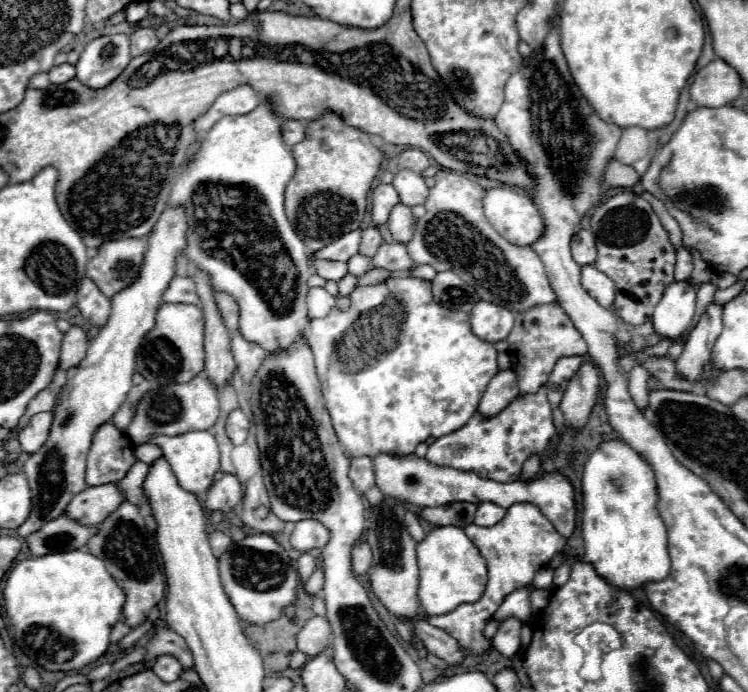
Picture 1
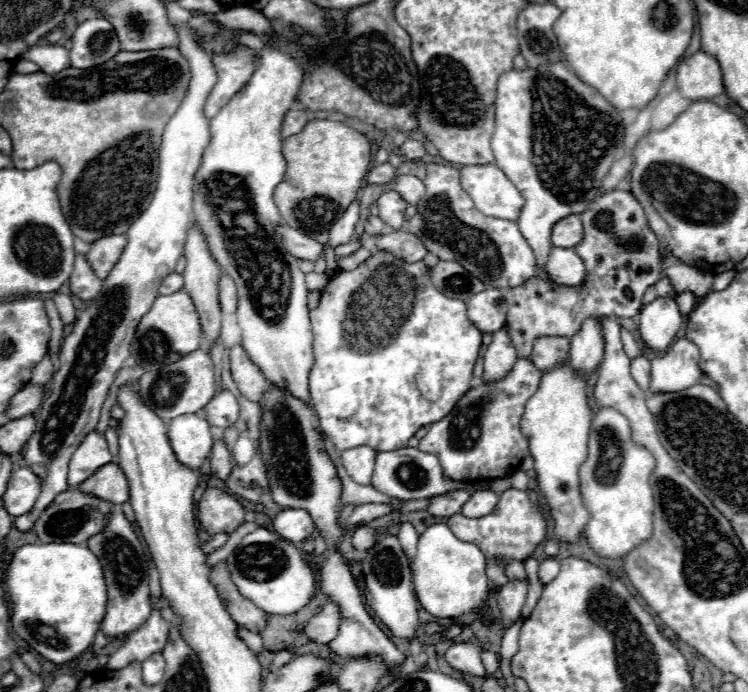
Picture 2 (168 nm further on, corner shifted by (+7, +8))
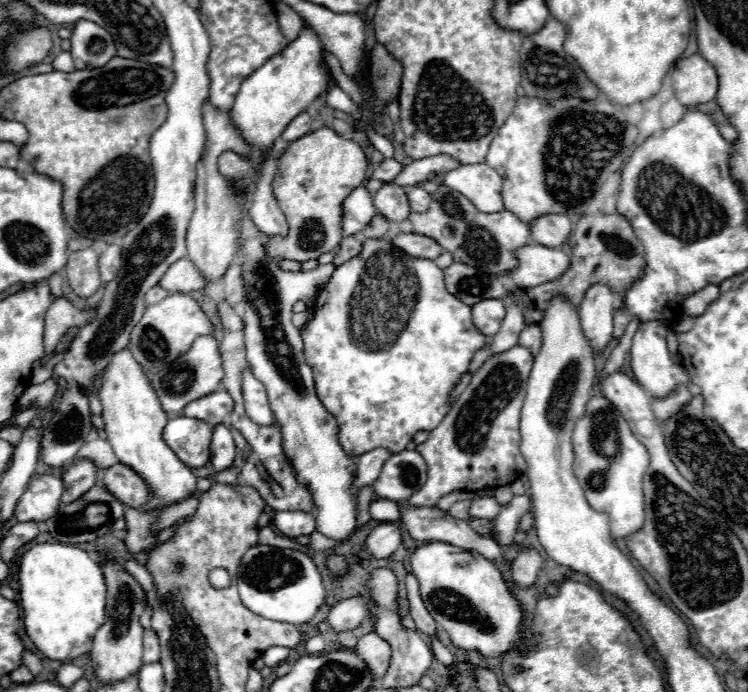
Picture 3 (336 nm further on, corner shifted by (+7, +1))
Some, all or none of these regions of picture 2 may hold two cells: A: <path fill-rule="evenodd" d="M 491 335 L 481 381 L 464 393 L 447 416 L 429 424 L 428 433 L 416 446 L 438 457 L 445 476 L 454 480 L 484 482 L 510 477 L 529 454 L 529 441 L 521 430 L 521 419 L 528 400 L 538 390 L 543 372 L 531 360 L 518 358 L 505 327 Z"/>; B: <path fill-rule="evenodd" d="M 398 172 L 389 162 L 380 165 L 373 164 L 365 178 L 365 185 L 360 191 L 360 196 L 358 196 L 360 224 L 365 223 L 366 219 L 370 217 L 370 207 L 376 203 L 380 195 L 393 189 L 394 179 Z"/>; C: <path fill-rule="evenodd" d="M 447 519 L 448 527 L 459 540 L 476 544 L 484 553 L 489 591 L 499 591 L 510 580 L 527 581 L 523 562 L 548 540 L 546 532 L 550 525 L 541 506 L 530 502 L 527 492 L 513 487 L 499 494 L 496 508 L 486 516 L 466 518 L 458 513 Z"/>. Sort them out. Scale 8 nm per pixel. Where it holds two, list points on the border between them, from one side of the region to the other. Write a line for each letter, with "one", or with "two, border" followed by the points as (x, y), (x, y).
A: two, border (518, 358), (511, 370), (501, 379), (488, 382), (481, 381)
B: two, border (393, 180), (385, 185), (365, 183)
C: two, border (522, 563), (518, 560), (513, 560), (505, 567), (505, 574), (510, 579)

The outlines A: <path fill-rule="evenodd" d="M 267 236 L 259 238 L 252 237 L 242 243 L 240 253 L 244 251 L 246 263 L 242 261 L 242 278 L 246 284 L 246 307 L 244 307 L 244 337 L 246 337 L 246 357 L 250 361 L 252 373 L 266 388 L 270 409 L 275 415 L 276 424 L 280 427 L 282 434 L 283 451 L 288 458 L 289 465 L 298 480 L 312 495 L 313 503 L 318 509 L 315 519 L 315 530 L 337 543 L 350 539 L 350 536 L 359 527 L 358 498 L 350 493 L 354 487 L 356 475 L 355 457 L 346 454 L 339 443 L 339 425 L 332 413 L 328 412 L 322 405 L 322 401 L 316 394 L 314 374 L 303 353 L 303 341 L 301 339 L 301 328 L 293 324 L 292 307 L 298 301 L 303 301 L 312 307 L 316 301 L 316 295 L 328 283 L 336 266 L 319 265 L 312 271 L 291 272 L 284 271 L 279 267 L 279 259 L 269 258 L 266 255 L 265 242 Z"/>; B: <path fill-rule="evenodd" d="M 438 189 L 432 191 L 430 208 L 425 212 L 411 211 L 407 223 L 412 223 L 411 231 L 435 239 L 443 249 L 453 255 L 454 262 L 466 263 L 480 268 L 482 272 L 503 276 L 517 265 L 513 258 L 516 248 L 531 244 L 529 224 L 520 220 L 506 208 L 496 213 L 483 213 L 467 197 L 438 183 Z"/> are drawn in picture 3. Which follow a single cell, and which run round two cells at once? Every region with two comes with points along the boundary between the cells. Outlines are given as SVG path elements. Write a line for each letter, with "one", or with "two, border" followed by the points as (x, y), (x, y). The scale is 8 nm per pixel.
A: one
B: one

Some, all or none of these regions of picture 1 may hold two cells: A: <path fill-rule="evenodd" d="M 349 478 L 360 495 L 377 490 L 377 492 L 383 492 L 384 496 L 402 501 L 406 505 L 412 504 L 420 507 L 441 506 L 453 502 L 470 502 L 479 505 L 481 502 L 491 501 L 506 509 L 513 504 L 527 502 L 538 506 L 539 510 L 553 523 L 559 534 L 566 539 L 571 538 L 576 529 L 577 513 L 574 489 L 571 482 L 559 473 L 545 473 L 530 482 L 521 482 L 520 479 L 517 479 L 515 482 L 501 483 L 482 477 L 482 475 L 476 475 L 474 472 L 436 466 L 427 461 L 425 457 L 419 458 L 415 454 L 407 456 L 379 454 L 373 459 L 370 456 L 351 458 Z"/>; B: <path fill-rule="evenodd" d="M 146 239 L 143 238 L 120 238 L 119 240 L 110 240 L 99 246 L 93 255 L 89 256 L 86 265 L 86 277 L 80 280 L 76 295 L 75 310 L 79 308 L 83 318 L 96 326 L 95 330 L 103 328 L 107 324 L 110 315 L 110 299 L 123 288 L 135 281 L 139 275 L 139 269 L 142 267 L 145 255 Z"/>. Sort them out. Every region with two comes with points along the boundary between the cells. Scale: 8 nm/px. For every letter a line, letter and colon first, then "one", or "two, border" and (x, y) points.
A: two, border (373, 459), (374, 474), (375, 489)
B: two, border (86, 277), (97, 287), (109, 299)

